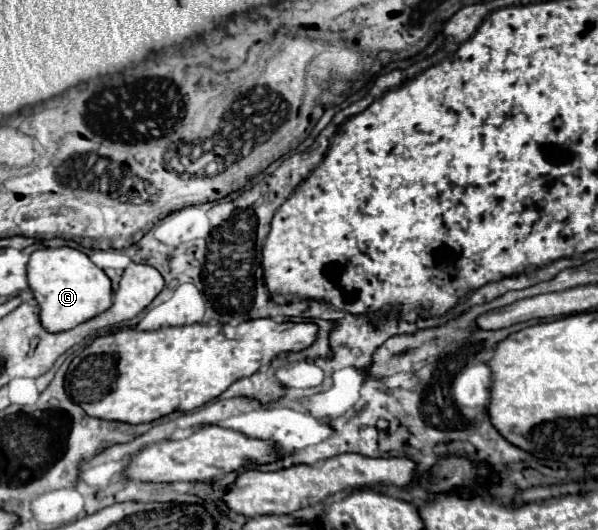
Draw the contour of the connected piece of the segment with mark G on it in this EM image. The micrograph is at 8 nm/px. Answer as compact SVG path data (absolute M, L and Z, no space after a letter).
M63 246L63 248L41 248L35 250L27 262L27 276L33 296L39 304L41 324L49 332L71 330L81 322L95 318L111 306L111 280L97 268L87 254Z

